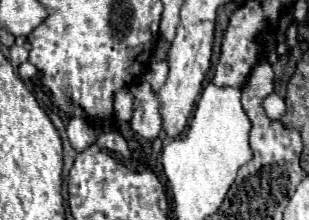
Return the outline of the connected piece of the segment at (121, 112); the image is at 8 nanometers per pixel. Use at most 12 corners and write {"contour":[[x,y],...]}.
{"contour":[[132,94],[114,96],[114,114],[122,122],[132,120]]}

